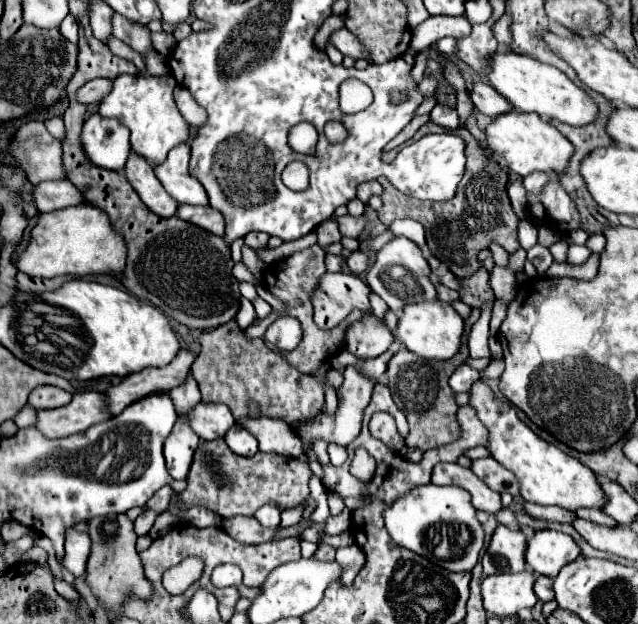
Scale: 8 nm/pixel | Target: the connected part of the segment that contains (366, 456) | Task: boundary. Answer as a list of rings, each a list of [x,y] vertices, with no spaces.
[[[364,448],[356,449],[354,456],[349,468],[350,473],[360,481],[372,479],[376,470],[376,460]]]

